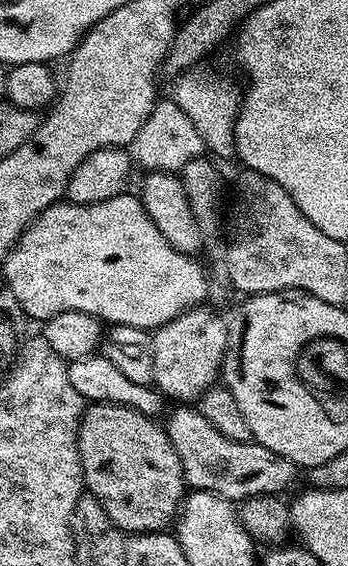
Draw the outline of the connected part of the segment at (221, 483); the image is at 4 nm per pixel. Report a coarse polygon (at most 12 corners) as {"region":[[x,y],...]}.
{"region":[[195,407],[165,428],[183,480],[232,503],[283,495],[297,467],[225,439]]}

